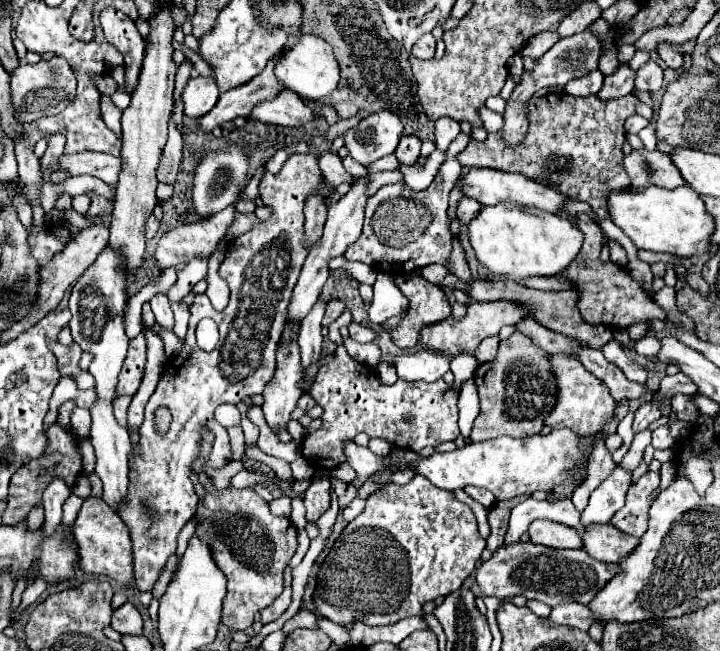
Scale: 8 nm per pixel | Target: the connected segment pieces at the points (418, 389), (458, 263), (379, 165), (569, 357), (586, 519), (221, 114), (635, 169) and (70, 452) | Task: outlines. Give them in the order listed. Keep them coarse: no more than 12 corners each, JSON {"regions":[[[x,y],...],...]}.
{"regions":[[[347,354],[309,392],[325,410],[301,454],[315,470],[345,462],[365,432],[421,452],[459,436],[457,392],[397,380],[385,386]],[[453,236],[453,250],[447,264],[453,268],[457,278],[471,282],[463,248]],[[395,154],[381,158],[369,166],[369,172],[379,170],[399,170]],[[549,354],[557,384],[545,424],[599,432],[617,402],[577,354]],[[617,466],[591,492],[577,530],[607,524],[623,508],[631,472]],[[275,58],[247,86],[221,94],[215,108],[197,120],[213,132],[247,118],[253,106],[273,98],[283,84],[273,74]],[[633,150],[623,166],[633,188],[685,184],[659,150]],[[55,422],[41,460],[11,478],[3,524],[17,526],[55,478],[83,474],[75,434]]]}

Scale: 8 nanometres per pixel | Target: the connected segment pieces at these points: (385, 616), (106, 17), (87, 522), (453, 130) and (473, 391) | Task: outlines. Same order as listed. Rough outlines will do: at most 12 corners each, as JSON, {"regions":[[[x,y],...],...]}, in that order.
{"regions":[[[417,474],[367,498],[319,570],[335,624],[457,590],[485,540]],[[105,8],[99,22],[105,40],[125,58],[127,92],[143,62],[143,36],[133,20]],[[89,496],[75,520],[85,574],[133,580],[127,526]],[[451,118],[435,122],[437,150],[447,146],[461,134],[459,122]],[[473,378],[463,382],[459,396],[459,428],[467,438],[479,414]]]}

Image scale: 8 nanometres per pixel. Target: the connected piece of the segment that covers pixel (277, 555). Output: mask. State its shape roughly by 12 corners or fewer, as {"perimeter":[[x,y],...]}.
{"perimeter":[[253,488],[207,492],[195,534],[227,576],[221,622],[247,630],[283,592],[291,520]]}

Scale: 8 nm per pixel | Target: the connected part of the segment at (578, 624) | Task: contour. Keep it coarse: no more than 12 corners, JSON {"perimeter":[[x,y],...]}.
{"perimeter":[[579,602],[555,606],[555,624],[589,630],[591,610]]}

